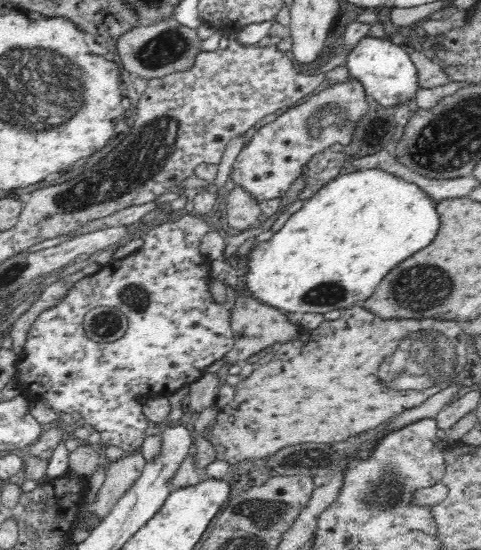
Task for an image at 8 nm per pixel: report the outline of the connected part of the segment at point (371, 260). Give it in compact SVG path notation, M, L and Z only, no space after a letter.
M370 168L367 170L358 170L355 172L339 175L325 186L322 186L311 198L304 201L304 205L300 210L293 213L284 226L273 234L273 237L267 242L260 242L258 246L252 248L245 256L242 257L246 266L244 269L243 283L245 288L251 290L253 297L259 299L267 305L275 308L282 308L285 312L313 312L313 314L325 314L330 310L344 310L352 307L359 300L367 300L377 285L403 260L407 260L409 256L413 256L417 250L429 246L437 232L439 232L439 213L435 208L437 200L431 198L427 193L421 190L421 187L413 182L407 182L403 177L395 176L387 171L378 168Z

